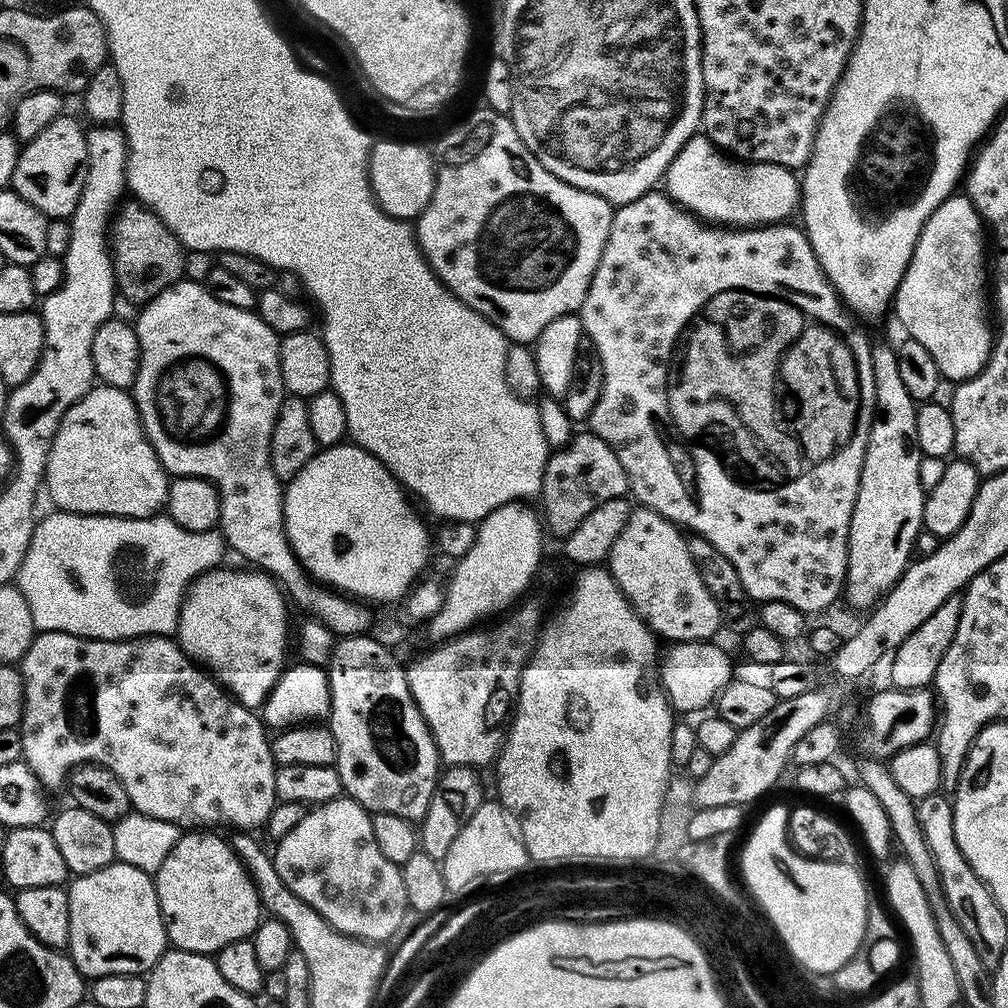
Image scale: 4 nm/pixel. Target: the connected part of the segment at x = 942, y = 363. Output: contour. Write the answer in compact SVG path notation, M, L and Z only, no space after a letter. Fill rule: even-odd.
M967 195L946 197L924 224L906 274L896 291L894 312L896 308L901 326L911 339L930 350L930 358L934 358L945 381L959 382L976 376L984 371L984 363L992 353L994 332L991 327L988 329L988 316L984 313L984 232L986 236L986 225Z

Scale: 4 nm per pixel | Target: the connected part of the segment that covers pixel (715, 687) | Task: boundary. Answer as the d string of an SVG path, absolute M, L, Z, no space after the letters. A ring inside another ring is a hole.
M681 640L673 643L668 653L663 653L658 664L658 683L664 689L664 696L673 713L700 712L711 705L716 696L732 683L732 660L716 645L707 640Z

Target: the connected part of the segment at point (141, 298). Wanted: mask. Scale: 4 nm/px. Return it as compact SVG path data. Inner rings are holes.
M124 202L110 221L112 269L118 292L143 306L184 276L186 249L154 213L139 202Z

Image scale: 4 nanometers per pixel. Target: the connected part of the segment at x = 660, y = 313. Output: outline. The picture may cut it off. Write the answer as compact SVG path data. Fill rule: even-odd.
M660 190L647 192L642 198L638 198L629 204L621 204L612 213L612 229L606 238L606 246L602 250L602 258L594 270L594 278L586 290L586 298L582 302L578 313L584 334L596 347L598 358L602 362L602 394L594 406L590 417L590 430L614 454L618 454L618 462L622 462L622 470L626 470L626 478L631 495L636 495L635 503L645 508L652 508L658 514L662 514L673 524L689 533L706 538L719 553L724 554L730 560L731 565L738 572L742 580L742 586L748 595L749 601L763 602L765 600L781 600L790 602L805 614L820 612L828 608L836 599L840 600L844 591L844 581L847 574L847 542L848 531L850 530L850 518L854 510L854 502L858 494L858 482L862 474L862 462L866 458L866 442L870 438L870 426L872 419L876 417L876 391L874 390L874 366L872 365L872 344L868 336L855 324L853 313L844 306L840 295L836 293L836 287L828 281L824 271L820 268L818 258L808 241L808 235L804 233L803 227L792 225L792 222L781 222L779 224L766 224L753 226L751 228L731 228L728 226L713 226L684 211L679 204L675 203L671 196Z

